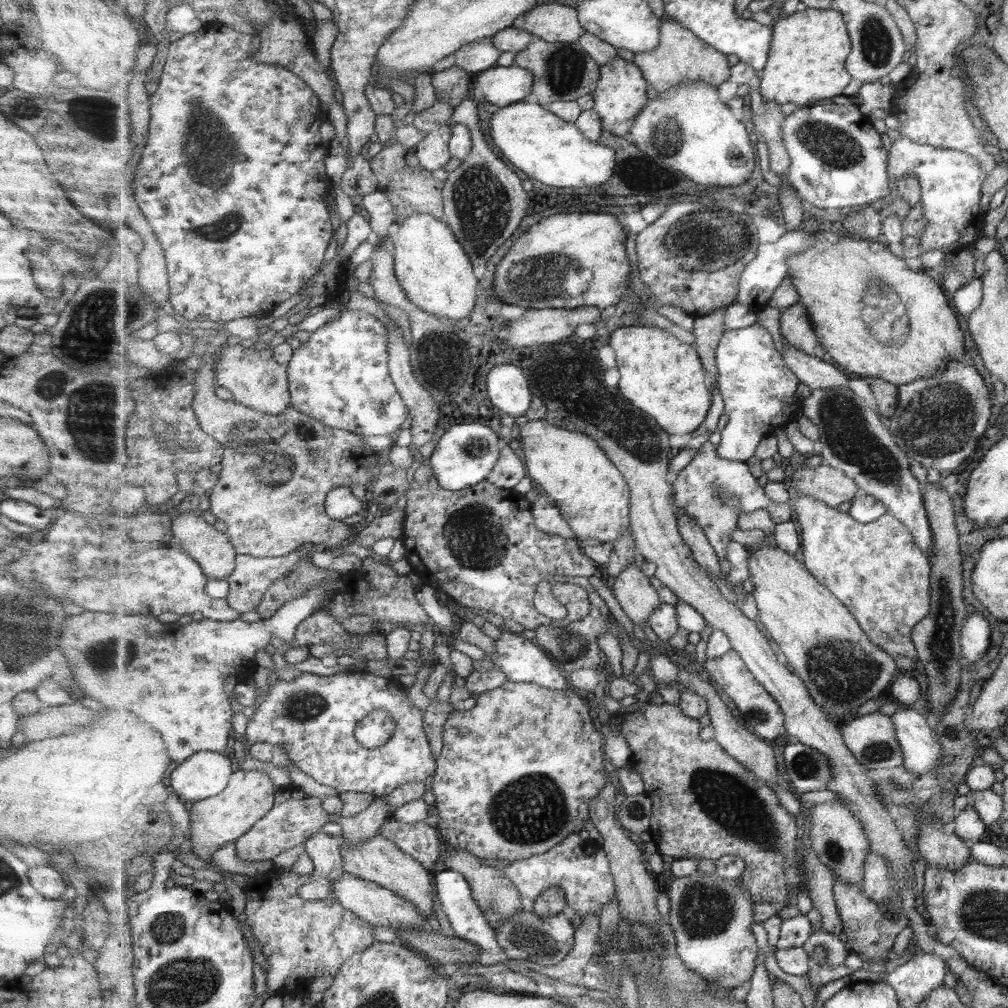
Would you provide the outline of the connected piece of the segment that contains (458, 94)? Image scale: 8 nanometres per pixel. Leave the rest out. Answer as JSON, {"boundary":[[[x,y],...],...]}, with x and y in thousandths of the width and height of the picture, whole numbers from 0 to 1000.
{"boundary":[[[449,64],[428,74],[433,100],[445,102],[453,107],[465,95],[467,75],[463,69]]]}

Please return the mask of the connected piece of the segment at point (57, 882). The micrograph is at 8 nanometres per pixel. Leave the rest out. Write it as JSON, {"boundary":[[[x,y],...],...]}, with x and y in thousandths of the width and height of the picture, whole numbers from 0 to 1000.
{"boundary":[[[37,859],[27,863],[29,878],[46,893],[55,894],[62,889],[65,881],[65,871],[51,859]]]}

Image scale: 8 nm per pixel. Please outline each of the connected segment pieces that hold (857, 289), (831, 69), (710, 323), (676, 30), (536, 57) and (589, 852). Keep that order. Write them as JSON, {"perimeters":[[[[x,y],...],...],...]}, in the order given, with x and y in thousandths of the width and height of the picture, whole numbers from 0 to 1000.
{"perimeters":[[[[838,234],[830,242],[811,237],[807,245],[783,255],[783,266],[782,274],[795,294],[794,301],[802,307],[814,343],[838,368],[866,376],[863,384],[870,398],[870,408],[876,414],[883,416],[887,413],[891,405],[892,382],[920,376],[945,358],[960,356],[955,327],[949,317],[951,310],[945,308],[938,288],[916,268],[904,268],[897,255],[880,245],[876,237]]],[[[801,7],[798,11],[790,11],[782,17],[776,15],[767,27],[768,34],[764,46],[763,63],[755,71],[754,93],[757,98],[771,103],[785,101],[785,103],[793,103],[798,106],[809,100],[834,95],[838,91],[838,87],[846,81],[846,76],[839,67],[846,44],[837,13],[825,8],[814,10],[814,8]]],[[[721,305],[711,306],[705,312],[690,314],[688,332],[689,341],[694,351],[696,360],[704,372],[704,382],[712,377],[713,366],[711,365],[710,347],[717,335],[719,325],[719,311]]],[[[660,17],[656,23],[655,46],[650,51],[630,53],[628,62],[636,67],[644,83],[654,92],[684,80],[699,80],[713,85],[725,77],[725,63],[718,52],[701,44],[673,20]]],[[[533,38],[524,44],[524,48],[511,55],[510,64],[525,67],[532,77],[529,82],[528,99],[540,104],[553,100],[571,100],[577,95],[586,93],[592,87],[595,81],[596,67],[595,64],[580,53],[575,44],[565,43],[548,43]]],[[[573,826],[564,829],[557,837],[547,841],[545,845],[527,849],[527,851],[521,853],[507,854],[503,861],[498,860],[498,855],[495,855],[495,859],[497,863],[500,863],[501,868],[513,879],[515,886],[524,897],[530,896],[545,881],[559,881],[563,889],[563,905],[572,906],[576,914],[582,906],[589,906],[593,911],[596,900],[604,896],[608,892],[608,888],[611,890],[611,873],[607,867],[607,858],[605,857],[603,846],[596,837],[583,831],[578,833]]]]}

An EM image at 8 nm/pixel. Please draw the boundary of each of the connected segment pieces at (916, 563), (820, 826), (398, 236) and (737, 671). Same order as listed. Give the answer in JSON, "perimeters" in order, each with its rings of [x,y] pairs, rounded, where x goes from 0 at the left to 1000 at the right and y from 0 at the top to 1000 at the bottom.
{"perimeters":[[[[793,490],[787,499],[790,506],[789,516],[796,524],[796,551],[803,567],[842,602],[850,615],[854,615],[854,621],[871,642],[877,643],[886,652],[898,649],[904,655],[911,653],[905,627],[924,607],[925,560],[920,550],[913,546],[909,536],[906,536],[901,521],[896,520],[886,508],[880,508],[872,516],[858,520],[848,516],[841,508],[824,504],[805,491]]],[[[832,794],[820,795],[805,801],[805,819],[807,820],[803,820],[803,823],[807,843],[811,845],[814,855],[841,877],[856,882],[859,852],[864,846],[864,832],[860,829],[854,813]]],[[[422,211],[410,212],[404,215],[400,221],[393,220],[387,235],[392,246],[393,273],[409,302],[429,313],[439,313],[443,317],[457,317],[457,315],[467,313],[467,310],[471,306],[476,275],[472,273],[468,257],[460,243],[457,242],[452,231],[441,218]]],[[[729,644],[723,645],[717,653],[700,654],[697,662],[702,666],[705,676],[725,692],[730,702],[735,706],[736,715],[751,730],[756,733],[769,734],[775,728],[781,728],[780,710],[776,700],[771,696],[770,691],[750,675],[750,671],[738,656],[738,652]]]]}

